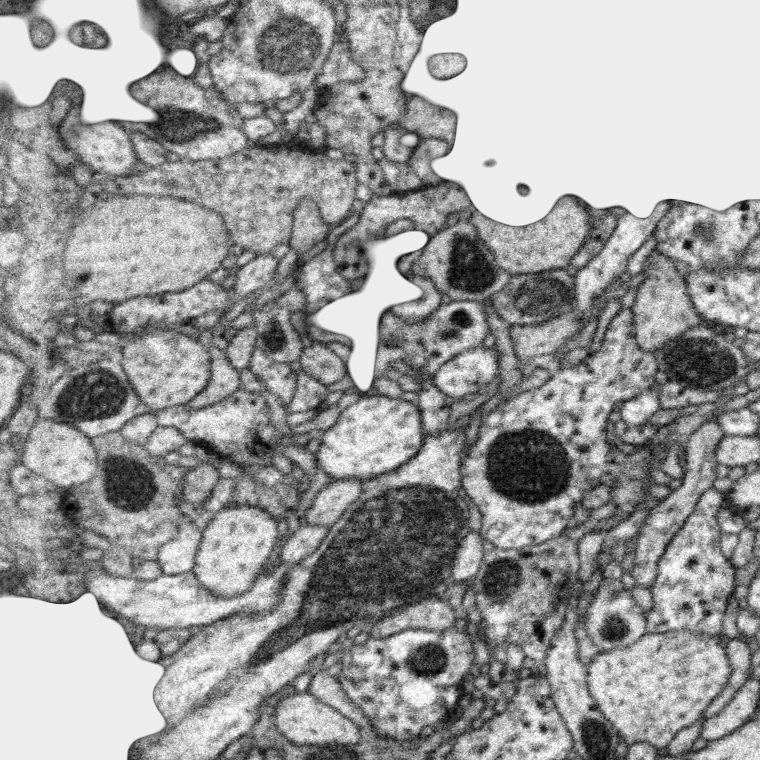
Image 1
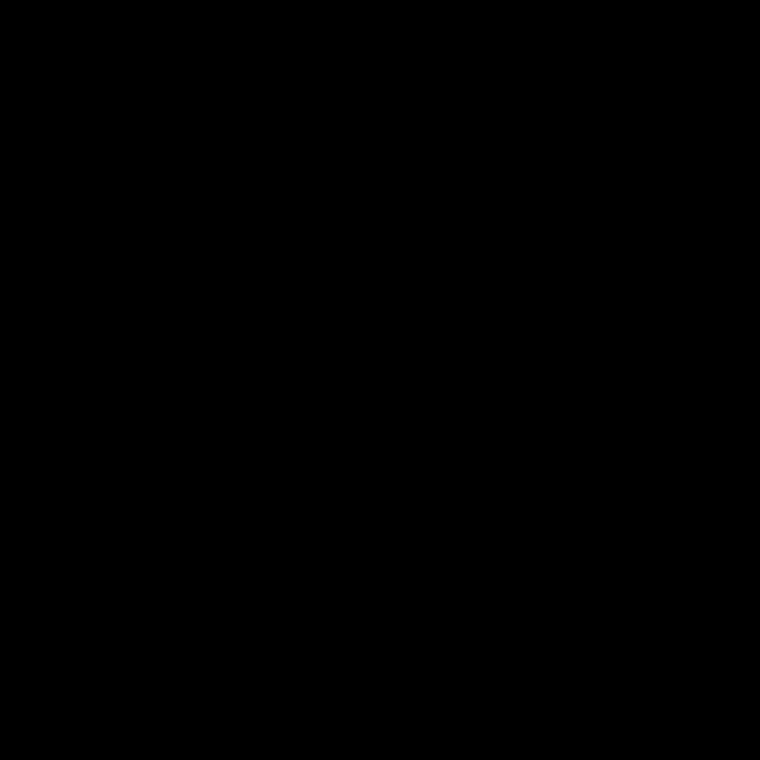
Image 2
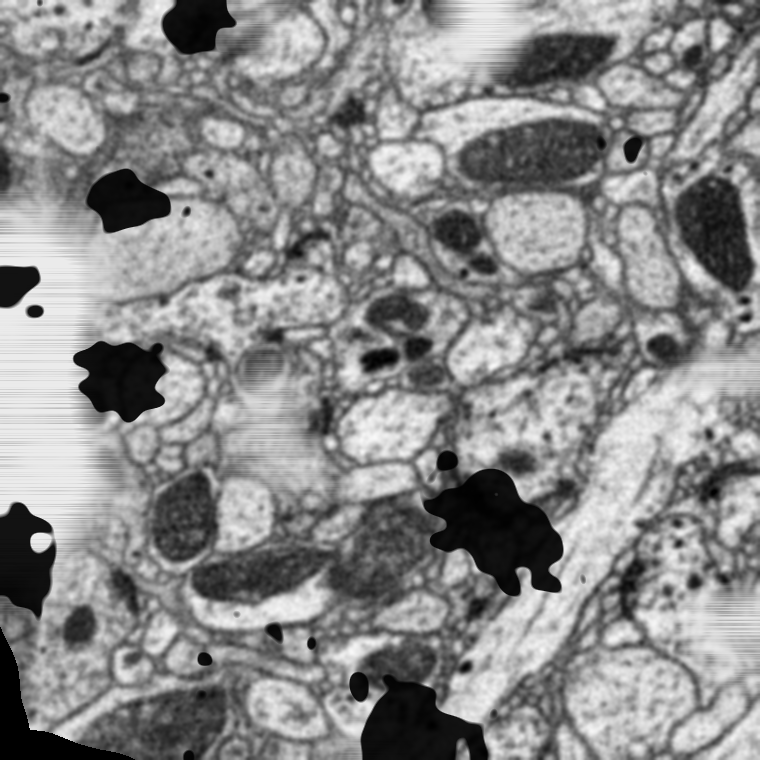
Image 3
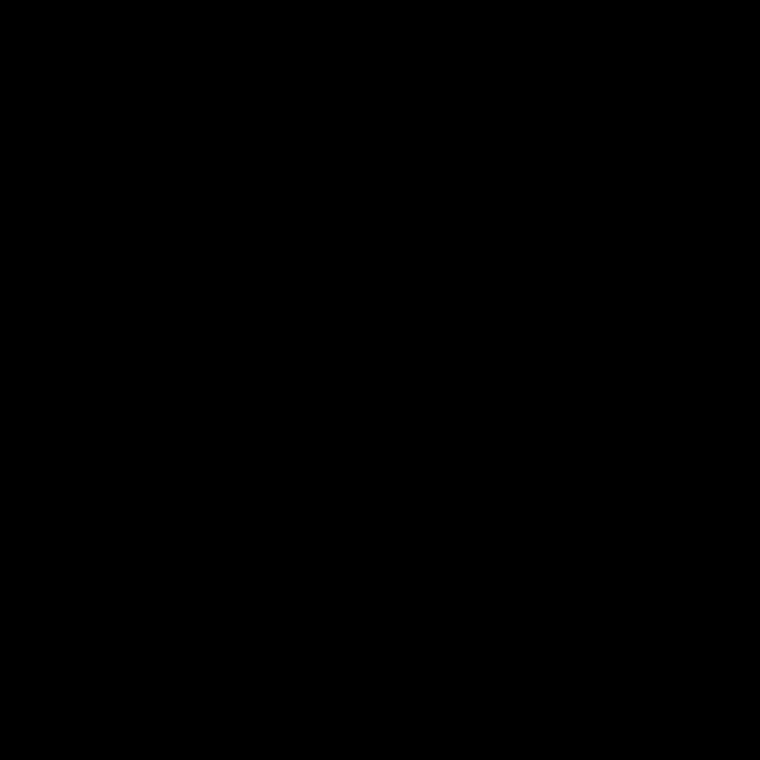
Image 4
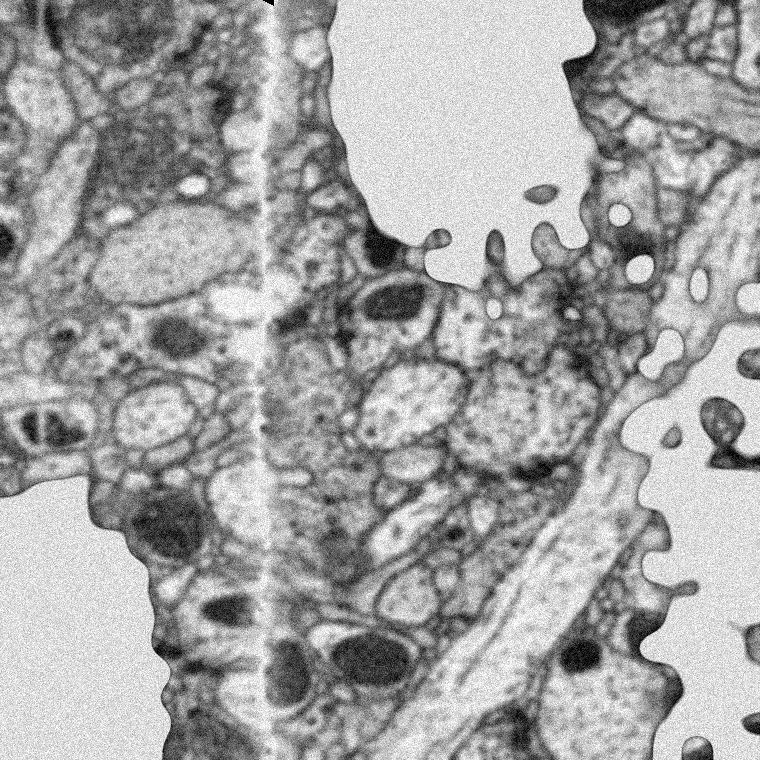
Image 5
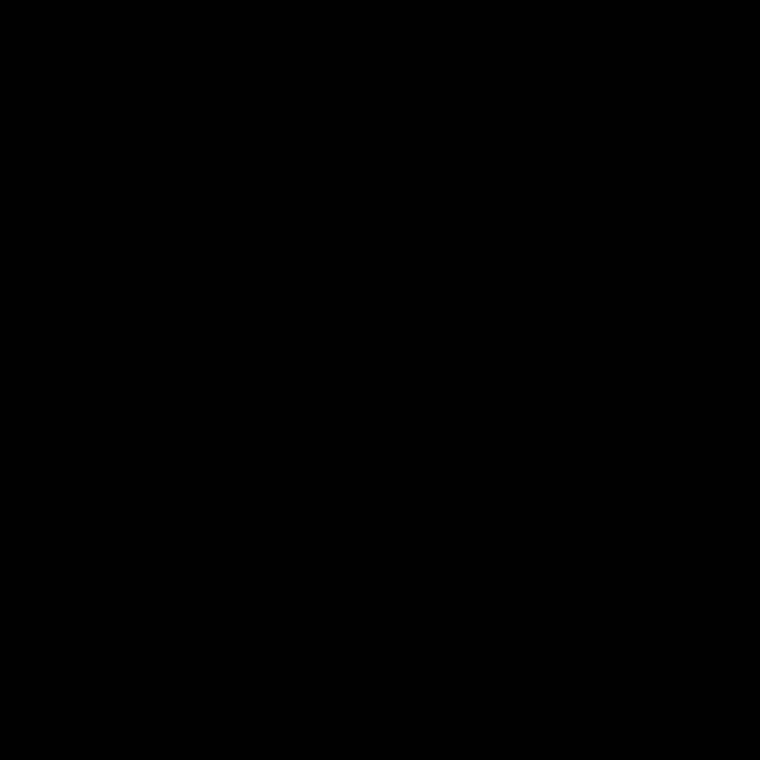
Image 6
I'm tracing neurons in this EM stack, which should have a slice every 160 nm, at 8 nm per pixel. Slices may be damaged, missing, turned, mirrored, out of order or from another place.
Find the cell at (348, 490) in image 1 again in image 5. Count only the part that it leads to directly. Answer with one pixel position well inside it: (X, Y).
(415, 464)

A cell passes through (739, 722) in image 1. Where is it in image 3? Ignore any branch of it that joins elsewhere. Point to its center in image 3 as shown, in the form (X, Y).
(705, 727)

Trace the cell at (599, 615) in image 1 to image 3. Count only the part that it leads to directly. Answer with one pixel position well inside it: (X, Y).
(624, 632)

